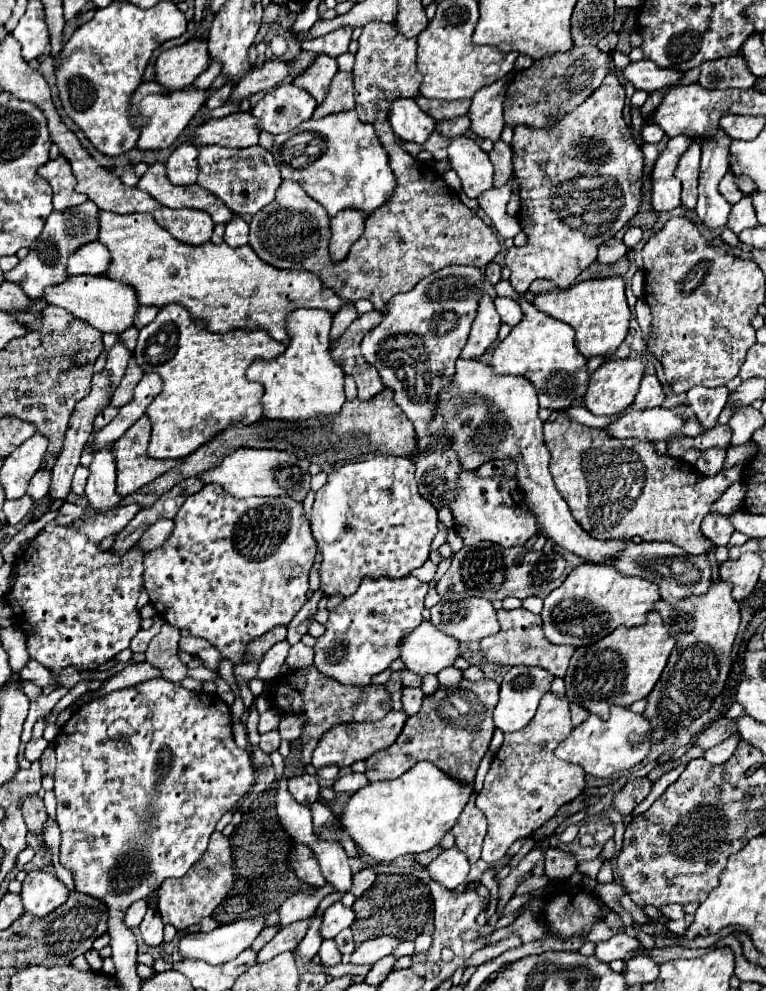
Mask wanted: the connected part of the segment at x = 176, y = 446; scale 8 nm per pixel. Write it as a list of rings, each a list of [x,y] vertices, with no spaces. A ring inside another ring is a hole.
[[[167,304],[159,310],[157,318],[141,328],[137,342],[137,364],[145,372],[157,372],[163,378],[163,392],[147,408],[147,416],[153,424],[149,456],[151,458],[185,458],[217,434],[233,424],[255,424],[261,418],[261,396],[263,388],[257,382],[249,382],[245,372],[253,360],[273,360],[285,352],[285,344],[271,340],[265,330],[235,330],[227,334],[213,334],[207,326],[195,320],[187,308],[179,304]]]

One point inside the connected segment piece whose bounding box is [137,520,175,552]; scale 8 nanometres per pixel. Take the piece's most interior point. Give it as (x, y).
(155, 536)

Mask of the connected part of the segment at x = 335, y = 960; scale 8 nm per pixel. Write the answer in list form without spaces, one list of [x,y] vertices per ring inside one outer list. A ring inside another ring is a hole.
[[[323,940],[321,950],[319,950],[319,958],[323,966],[335,966],[341,962],[341,952],[337,950],[337,944],[333,940]]]

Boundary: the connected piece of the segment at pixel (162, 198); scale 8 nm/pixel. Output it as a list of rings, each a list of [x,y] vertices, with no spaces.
[[[159,162],[149,166],[145,176],[141,176],[137,188],[149,192],[159,204],[167,208],[203,210],[213,218],[215,224],[227,224],[233,216],[233,212],[217,196],[213,196],[205,188],[199,188],[197,184],[187,186],[187,188],[173,186],[165,176],[165,166]]]

